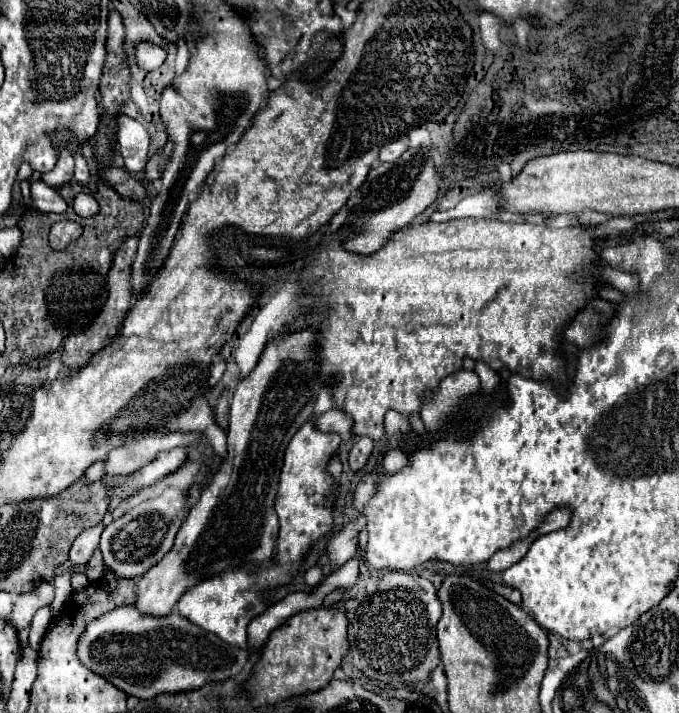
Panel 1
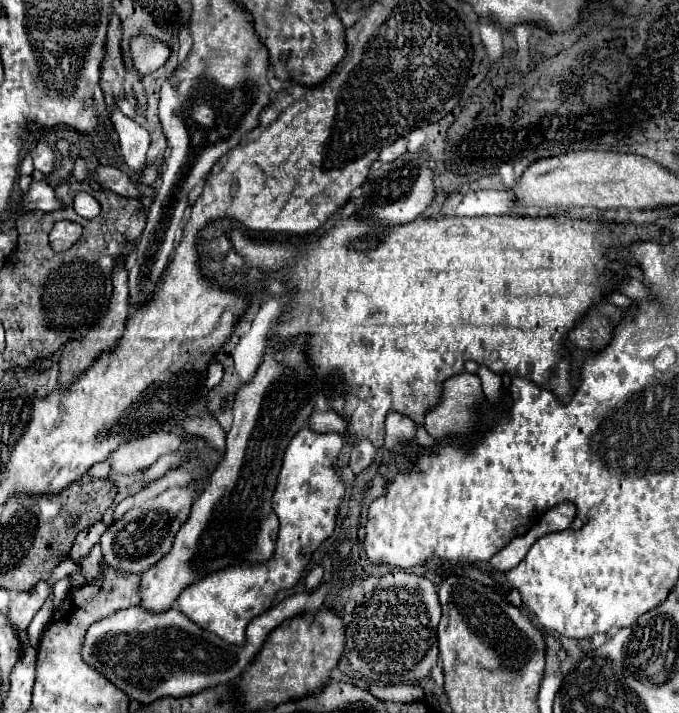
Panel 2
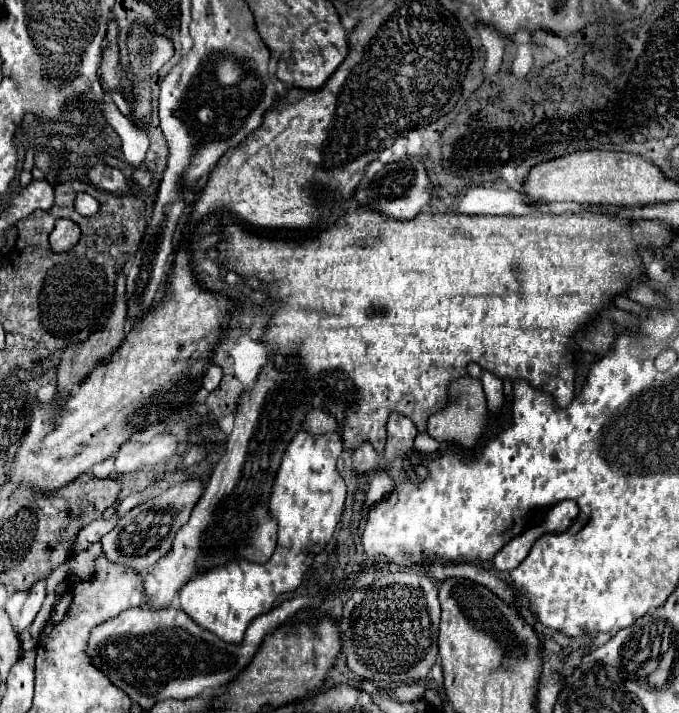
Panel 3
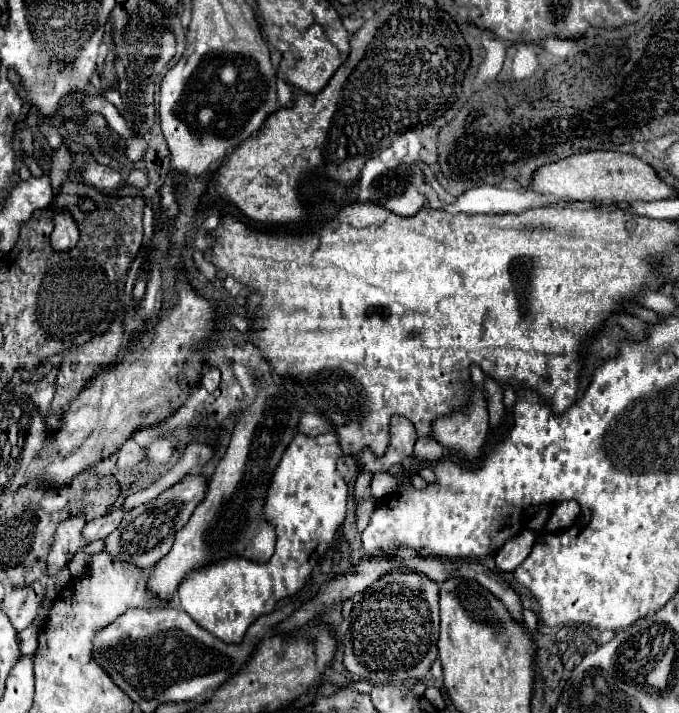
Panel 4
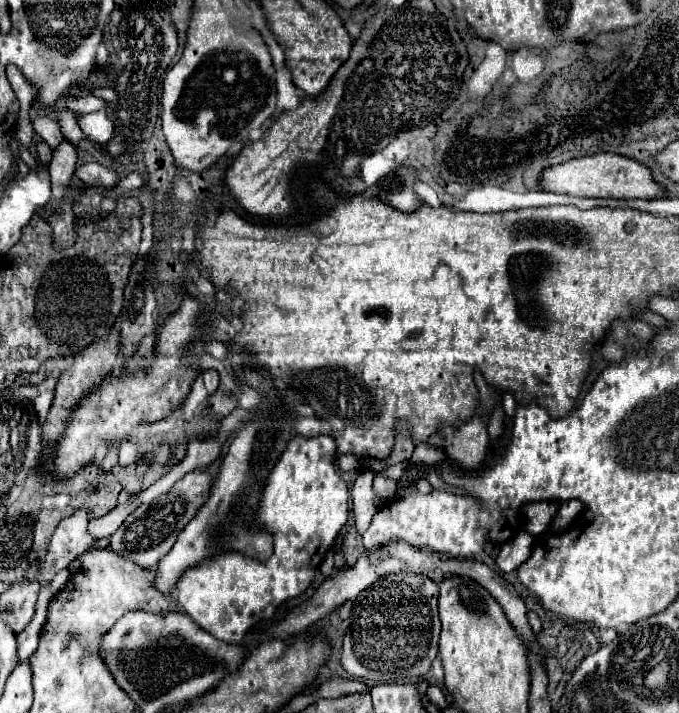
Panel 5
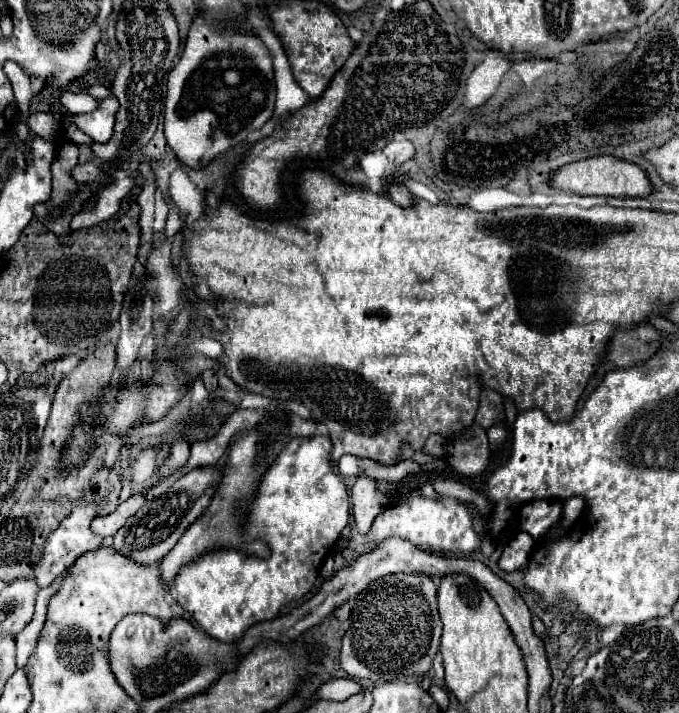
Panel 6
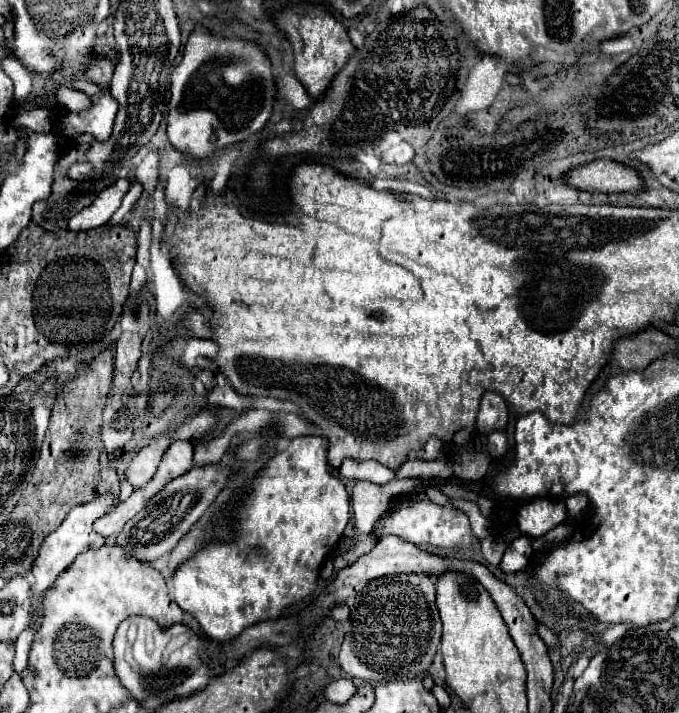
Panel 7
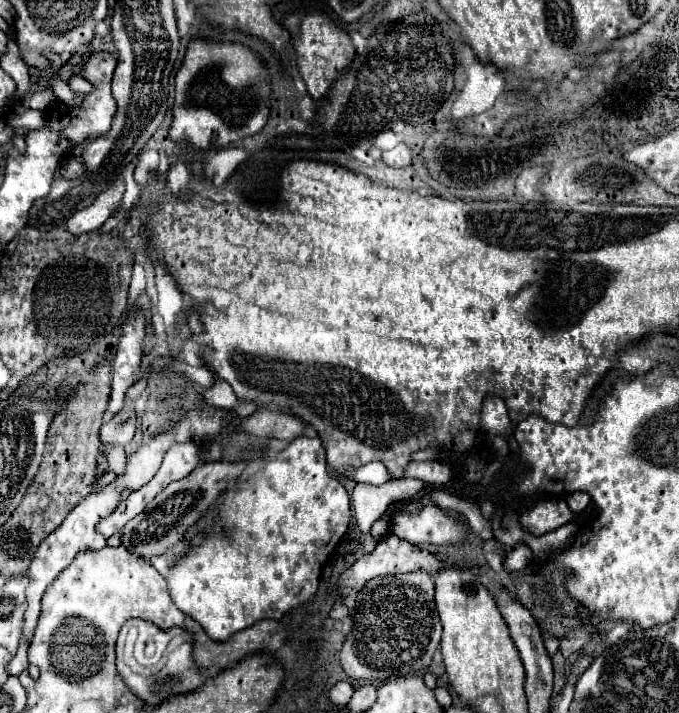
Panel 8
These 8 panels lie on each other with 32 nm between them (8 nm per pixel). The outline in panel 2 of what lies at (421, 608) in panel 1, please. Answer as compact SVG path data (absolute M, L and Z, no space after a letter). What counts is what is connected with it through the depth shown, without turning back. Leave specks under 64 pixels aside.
M370 568L360 584L354 584L356 612L346 628L346 656L356 672L372 682L414 684L428 678L438 662L436 626L440 622L438 588L424 576L394 570Z

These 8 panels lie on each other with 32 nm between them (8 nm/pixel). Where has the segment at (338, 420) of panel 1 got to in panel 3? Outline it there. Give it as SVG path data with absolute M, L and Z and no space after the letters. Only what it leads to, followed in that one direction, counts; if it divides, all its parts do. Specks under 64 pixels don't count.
M312 410L310 416L306 416L304 422L304 430L308 430L310 434L328 434L328 432L340 432L340 422L322 410Z

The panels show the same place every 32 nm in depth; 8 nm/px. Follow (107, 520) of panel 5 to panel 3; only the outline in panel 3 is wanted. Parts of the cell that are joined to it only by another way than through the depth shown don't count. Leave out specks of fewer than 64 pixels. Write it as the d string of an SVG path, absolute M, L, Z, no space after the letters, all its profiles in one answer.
M116 514L110 518L110 520L104 520L104 518L100 518L100 520L96 520L96 522L90 522L88 526L84 526L80 532L78 532L78 538L76 538L76 546L74 546L74 556L78 554L78 552L84 552L90 544L94 544L94 542L98 542L100 540L100 536L104 536L106 532L108 532L108 528L112 526L114 528L114 522L118 522L118 518L116 518Z

